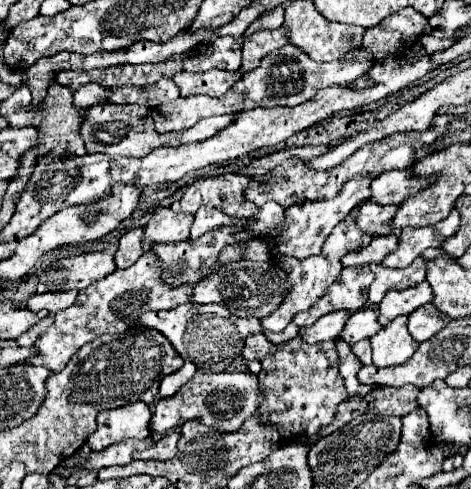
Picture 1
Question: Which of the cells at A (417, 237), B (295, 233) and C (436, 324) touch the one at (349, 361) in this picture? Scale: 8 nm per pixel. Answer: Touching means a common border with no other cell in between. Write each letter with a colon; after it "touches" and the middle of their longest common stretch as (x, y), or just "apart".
A: apart
B: apart
C: apart

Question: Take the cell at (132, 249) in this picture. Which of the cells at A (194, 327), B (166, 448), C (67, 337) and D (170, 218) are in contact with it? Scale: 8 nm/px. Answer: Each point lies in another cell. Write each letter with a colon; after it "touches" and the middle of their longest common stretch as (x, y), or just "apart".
A: apart
B: apart
C: touches (134, 262)
D: touches (146, 239)

